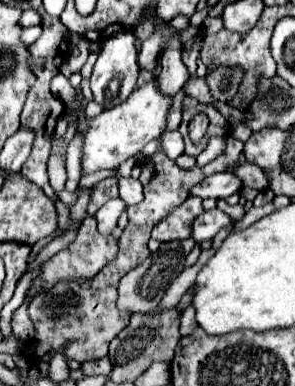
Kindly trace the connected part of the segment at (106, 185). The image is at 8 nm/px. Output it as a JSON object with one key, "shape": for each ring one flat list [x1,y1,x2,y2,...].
{"shape":[[109,177,109,179,103,179,99,183,95,183,93,187,93,195,91,195,91,201,89,201,89,215,95,215,97,209,107,201,107,199,113,199,113,197,119,197,119,187,117,187,117,177]]}

